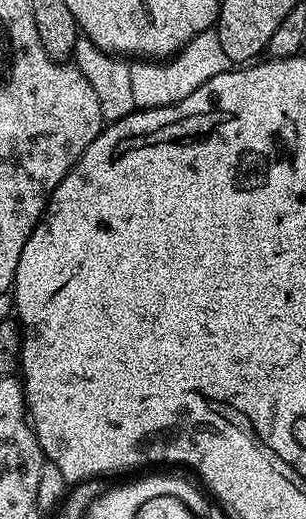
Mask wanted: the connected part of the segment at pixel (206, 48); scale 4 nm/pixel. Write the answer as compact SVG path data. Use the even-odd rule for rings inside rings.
M215 29L204 30L197 34L179 54L171 60L136 60L130 65L132 95L137 110L153 110L166 108L170 104L178 104L178 100L186 100L190 92L198 92L206 80L214 80L222 72L233 65L230 56L226 56Z

